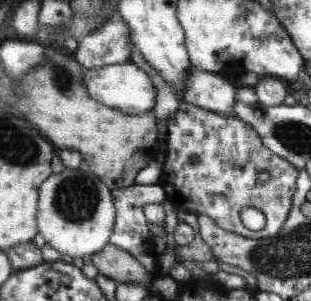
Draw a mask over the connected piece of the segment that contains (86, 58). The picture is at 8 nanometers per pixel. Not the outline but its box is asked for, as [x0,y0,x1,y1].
[74,18,132,70]

